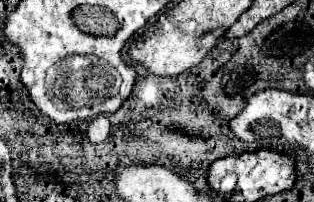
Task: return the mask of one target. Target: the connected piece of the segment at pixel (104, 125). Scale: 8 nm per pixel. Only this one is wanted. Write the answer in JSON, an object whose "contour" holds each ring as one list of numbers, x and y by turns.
{"contour":[[98,116,96,120,90,122,88,126,88,132,86,132,86,138,88,142,98,142,98,140,106,140,106,132,110,130,110,122,106,116]]}

